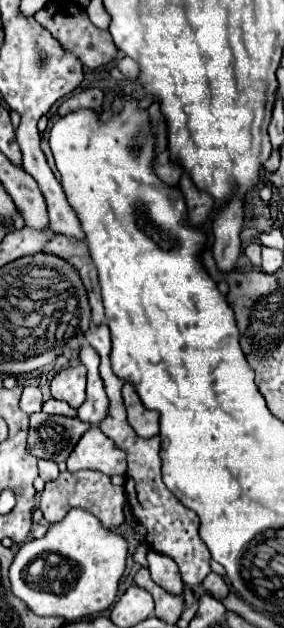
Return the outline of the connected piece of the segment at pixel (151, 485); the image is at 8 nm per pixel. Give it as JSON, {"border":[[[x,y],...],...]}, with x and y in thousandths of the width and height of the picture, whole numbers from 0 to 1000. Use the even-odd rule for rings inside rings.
{"border":[[[352,514],[324,524],[310,524],[303,530],[303,540],[310,546],[352,562],[352,597],[359,597],[359,607],[366,607],[366,619],[373,619],[373,629],[380,629],[380,661],[352,670],[352,683],[359,689],[373,689],[423,715],[437,715],[451,721],[451,750],[444,750],[444,795],[465,807],[465,817],[472,823],[486,826],[486,833],[500,833],[514,842],[521,842],[521,855],[514,855],[514,865],[528,874],[556,877],[556,881],[577,881],[592,887],[606,887],[627,903],[634,903],[634,916],[641,916],[641,925],[669,935],[690,935],[690,932],[711,932],[718,919],[739,912],[739,877],[732,871],[711,865],[704,858],[704,826],[683,814],[669,814],[662,807],[648,807],[606,782],[592,782],[592,775],[577,772],[570,766],[570,731],[563,731],[563,693],[542,693],[542,696],[521,699],[500,699],[479,693],[479,686],[458,680],[458,674],[444,670],[444,651],[437,651],[437,642],[430,642],[430,613],[437,613],[437,604],[408,600],[394,584],[387,584],[387,527],[380,527],[380,518],[373,514]]]}

